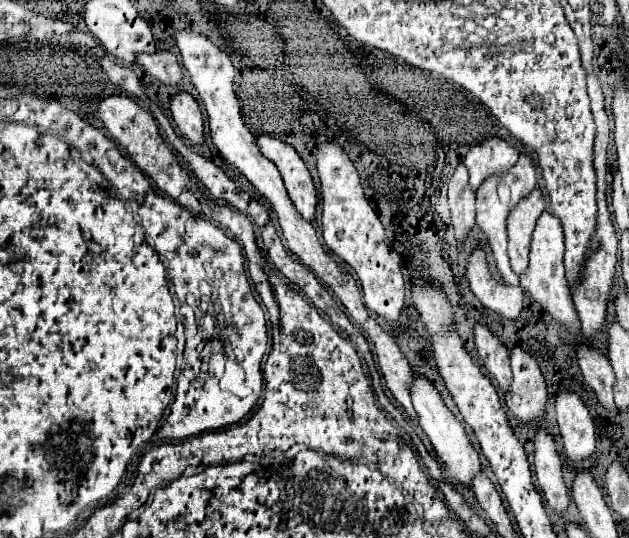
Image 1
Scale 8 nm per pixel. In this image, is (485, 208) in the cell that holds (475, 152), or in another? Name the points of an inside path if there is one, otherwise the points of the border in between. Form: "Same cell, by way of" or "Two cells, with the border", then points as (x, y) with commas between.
Two cells, with the border (475, 194), (486, 179), (505, 175), (505, 172), (510, 171), (516, 165), (521, 152)

